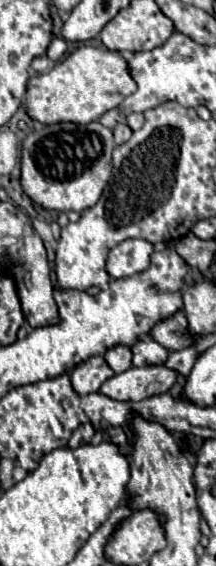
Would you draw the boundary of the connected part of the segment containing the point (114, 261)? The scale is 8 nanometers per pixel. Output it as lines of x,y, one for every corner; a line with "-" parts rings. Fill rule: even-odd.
127,239
109,251
107,271
111,277
133,277
151,265
153,243
145,239

